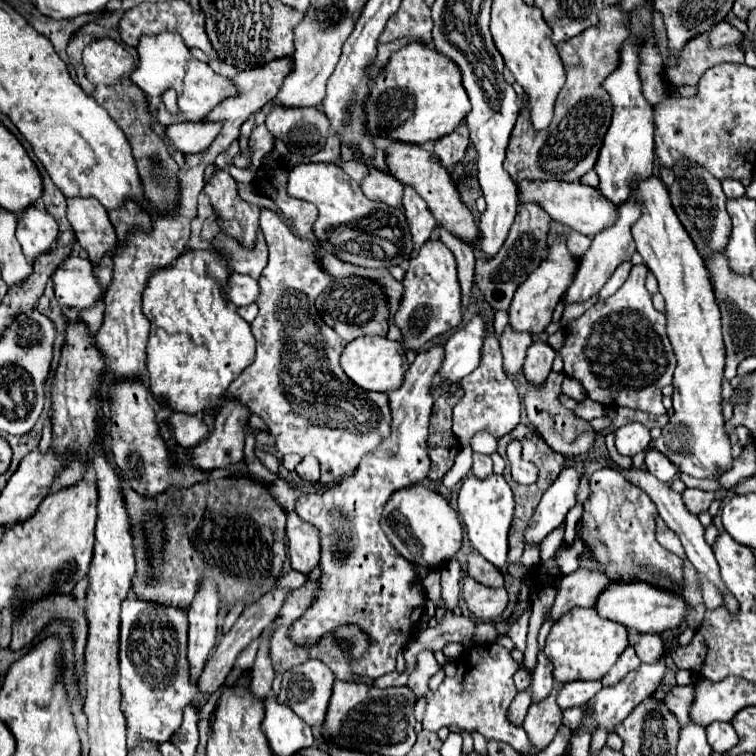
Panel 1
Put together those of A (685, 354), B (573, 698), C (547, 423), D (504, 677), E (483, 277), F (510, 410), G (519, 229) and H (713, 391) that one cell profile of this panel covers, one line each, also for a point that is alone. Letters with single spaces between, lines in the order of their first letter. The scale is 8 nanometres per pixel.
A H
B
C
D
E G
F

